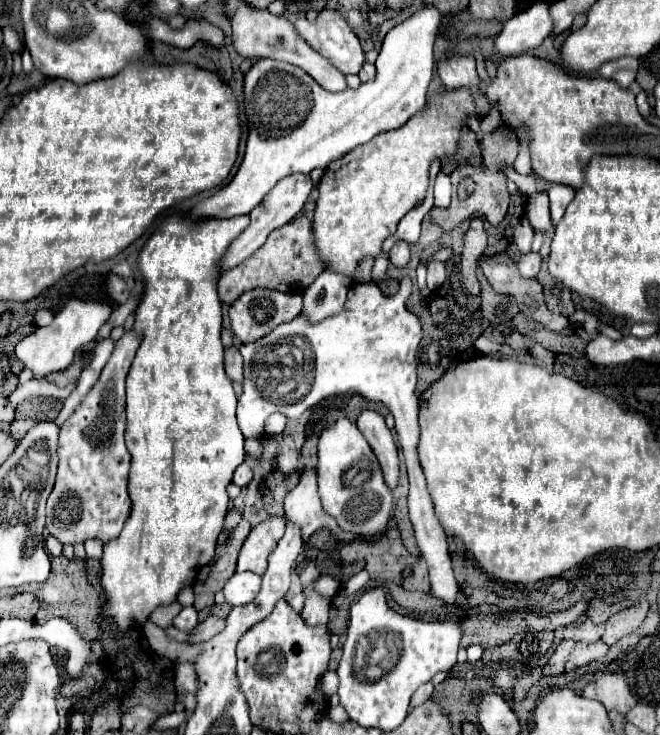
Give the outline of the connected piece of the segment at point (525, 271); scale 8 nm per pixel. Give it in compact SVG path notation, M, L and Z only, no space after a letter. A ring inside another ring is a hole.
M527 253L527 255L523 255L521 257L521 261L517 263L521 269L521 275L523 277L537 277L537 273L539 273L539 267L541 267L541 257L539 257L539 253Z

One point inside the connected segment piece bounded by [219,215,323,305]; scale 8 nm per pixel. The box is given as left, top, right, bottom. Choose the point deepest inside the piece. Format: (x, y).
(286, 259)

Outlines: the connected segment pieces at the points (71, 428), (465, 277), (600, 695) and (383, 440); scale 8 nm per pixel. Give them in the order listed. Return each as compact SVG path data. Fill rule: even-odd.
M129 331L125 333L113 349L97 385L87 393L77 411L63 423L59 435L59 471L55 487L47 499L47 531L57 537L63 545L85 543L87 539L99 539L109 543L117 539L125 519L129 517L129 467L131 457L123 441L125 433L125 377L139 347L139 337Z
M475 217L471 219L471 227L465 235L465 247L461 253L461 281L471 295L479 295L479 281L475 277L475 269L485 247L487 247L487 233L483 229L483 221Z
M621 673L601 675L595 683L587 685L581 695L587 697L587 699L601 701L607 711L615 709L615 711L619 711L623 715L637 703L637 697L629 689L629 683Z
M365 409L357 419L357 429L373 449L375 457L379 459L379 465L383 469L385 481L391 489L395 489L399 479L399 459L397 459L397 447L393 441L393 435L389 427L385 425L385 419L377 411Z

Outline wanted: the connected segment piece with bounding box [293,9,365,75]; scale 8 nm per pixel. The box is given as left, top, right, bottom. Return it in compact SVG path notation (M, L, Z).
M323 9L313 23L299 17L293 27L317 53L329 59L341 73L357 75L365 63L365 53L357 35L337 11Z

